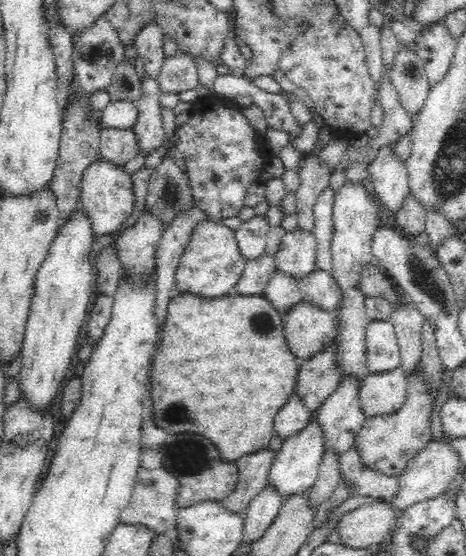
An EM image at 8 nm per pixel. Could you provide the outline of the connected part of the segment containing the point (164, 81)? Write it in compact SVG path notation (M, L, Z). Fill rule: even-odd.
M180 49L163 59L161 71L156 78L162 91L169 93L193 89L199 81L193 58Z

